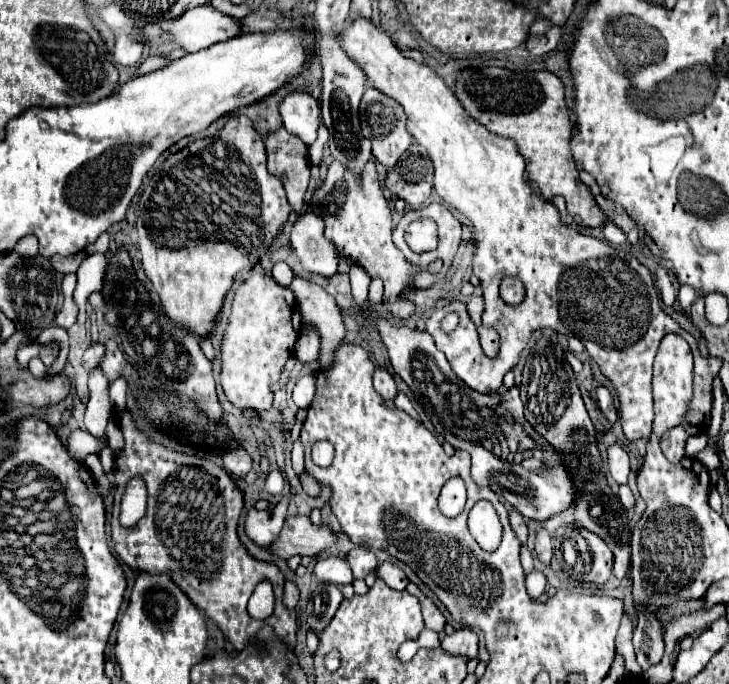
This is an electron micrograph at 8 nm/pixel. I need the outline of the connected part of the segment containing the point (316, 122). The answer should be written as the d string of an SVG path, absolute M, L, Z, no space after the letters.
M302 89L292 91L278 103L278 109L288 133L300 137L306 145L316 141L316 131L320 127L320 105L310 93Z

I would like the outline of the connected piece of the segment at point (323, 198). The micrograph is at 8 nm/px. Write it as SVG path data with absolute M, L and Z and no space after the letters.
M334 161L328 169L326 181L314 189L306 205L308 209L312 209L312 213L324 219L324 225L326 225L324 237L334 243L338 257L348 259L350 263L364 265L364 269L368 269L368 275L372 279L378 277L384 281L384 299L382 299L384 311L394 319L406 321L414 315L414 303L402 297L402 291L408 285L412 285L414 269L404 261L404 255L392 243L390 207L380 191L380 181L378 181L374 163L368 163L364 167L362 187L358 187L356 179L350 175L350 171L344 165Z

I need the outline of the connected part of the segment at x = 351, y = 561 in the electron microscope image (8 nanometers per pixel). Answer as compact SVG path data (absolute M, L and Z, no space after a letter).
M354 547L346 555L346 561L348 561L348 565L350 565L352 573L354 573L354 579L364 579L368 573L376 571L376 567L380 565L378 557L372 551L364 549L364 547Z

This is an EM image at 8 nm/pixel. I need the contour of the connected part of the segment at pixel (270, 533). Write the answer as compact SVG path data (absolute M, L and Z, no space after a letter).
M292 494L283 497L283 500L272 509L272 511L258 511L252 509L246 517L246 533L252 541L256 541L262 547L272 545L276 537L280 537L280 529L284 527L286 521L286 511L288 511L288 501Z

